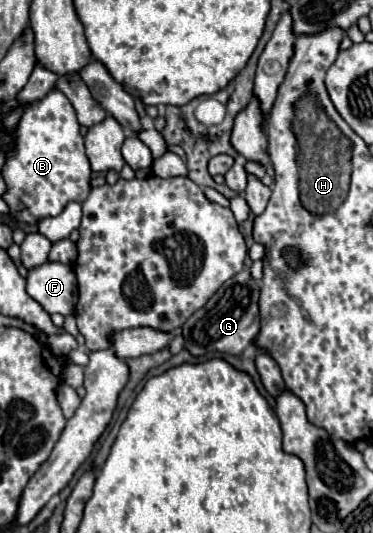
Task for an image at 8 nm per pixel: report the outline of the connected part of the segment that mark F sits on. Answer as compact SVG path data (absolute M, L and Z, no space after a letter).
M45 262L27 272L27 294L49 314L73 314L77 302L77 278L71 266Z

